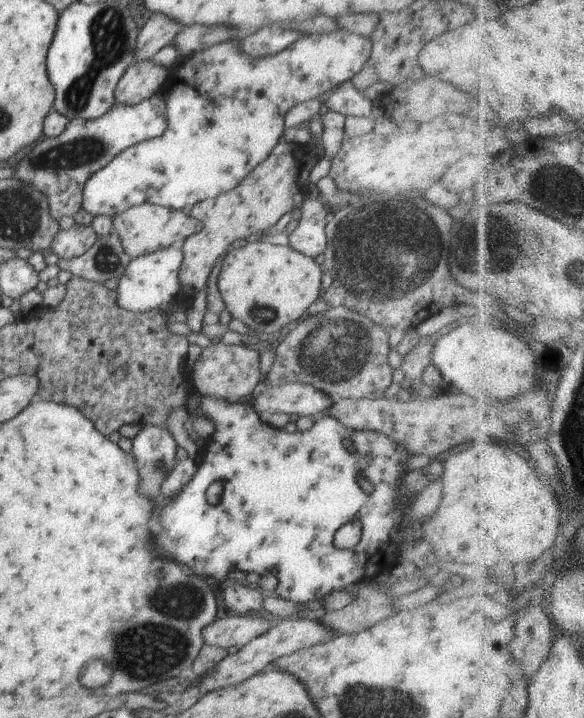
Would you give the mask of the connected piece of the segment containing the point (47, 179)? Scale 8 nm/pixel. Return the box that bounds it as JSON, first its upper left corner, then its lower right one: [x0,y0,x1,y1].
[13,92,171,221]

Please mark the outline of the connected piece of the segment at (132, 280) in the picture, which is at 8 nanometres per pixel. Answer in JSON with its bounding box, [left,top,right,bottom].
[118,244,183,313]

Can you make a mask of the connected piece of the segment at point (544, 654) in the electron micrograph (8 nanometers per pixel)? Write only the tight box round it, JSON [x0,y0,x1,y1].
[513,604,554,678]

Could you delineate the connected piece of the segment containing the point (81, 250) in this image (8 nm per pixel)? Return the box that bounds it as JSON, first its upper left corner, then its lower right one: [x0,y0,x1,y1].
[50,224,96,259]

